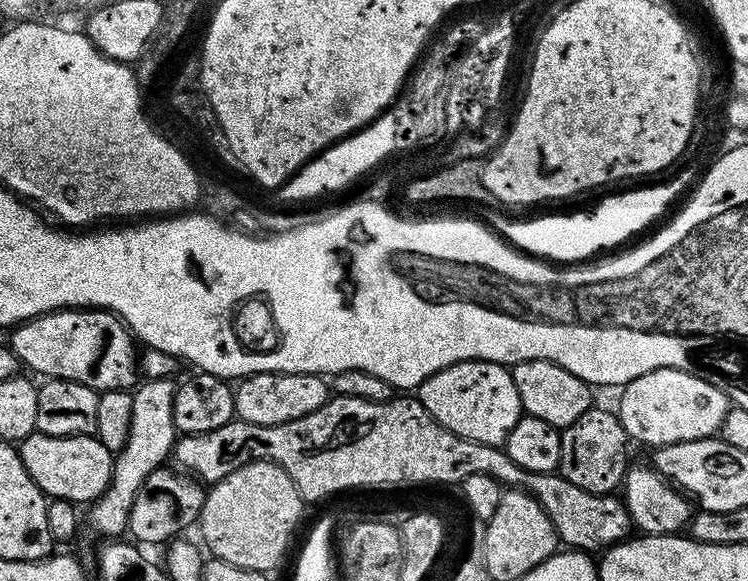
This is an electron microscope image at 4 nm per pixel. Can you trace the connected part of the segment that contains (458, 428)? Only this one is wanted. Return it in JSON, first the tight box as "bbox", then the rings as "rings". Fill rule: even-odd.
{"bbox":[418,360,522,445],"rings":[[[463,360],[438,370],[422,381],[418,399],[439,424],[446,426],[446,430],[483,444],[503,445],[522,415],[511,371],[493,360]]]}

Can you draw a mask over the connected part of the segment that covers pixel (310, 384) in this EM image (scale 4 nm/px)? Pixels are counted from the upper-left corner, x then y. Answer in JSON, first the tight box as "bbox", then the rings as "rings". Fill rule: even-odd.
{"bbox":[235,372,330,426],"rings":[[[256,372],[235,385],[236,416],[258,426],[278,426],[314,414],[330,398],[330,384],[323,375],[311,372]]]}

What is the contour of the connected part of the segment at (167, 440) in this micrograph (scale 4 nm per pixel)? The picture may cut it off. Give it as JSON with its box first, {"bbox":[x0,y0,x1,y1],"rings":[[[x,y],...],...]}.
{"bbox":[86,379,178,538],"rings":[[[145,379],[132,392],[132,409],[130,410],[130,430],[123,448],[115,453],[112,461],[112,477],[106,490],[97,500],[92,501],[86,512],[86,524],[93,528],[102,538],[120,538],[128,532],[130,506],[134,506],[134,494],[138,486],[154,469],[161,467],[164,460],[173,455],[178,433],[174,426],[174,394],[176,384],[171,379]]]}

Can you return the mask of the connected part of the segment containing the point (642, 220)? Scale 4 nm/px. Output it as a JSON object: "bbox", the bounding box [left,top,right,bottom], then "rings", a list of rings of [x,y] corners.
{"bbox":[511,176,683,262],"rings":[[[676,176],[669,184],[656,184],[653,188],[636,188],[633,192],[620,192],[617,196],[608,196],[593,212],[576,212],[573,216],[544,216],[541,220],[528,220],[525,224],[513,226],[511,243],[517,249],[536,258],[547,258],[552,262],[584,262],[600,254],[595,252],[600,252],[603,248],[615,249],[620,246],[615,244],[630,239],[647,224],[655,225],[655,220],[667,210],[668,203],[683,188],[683,178]]]}

